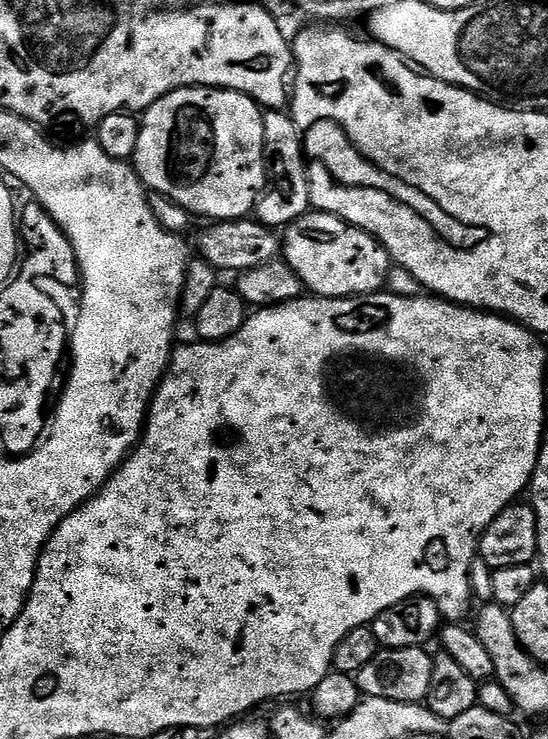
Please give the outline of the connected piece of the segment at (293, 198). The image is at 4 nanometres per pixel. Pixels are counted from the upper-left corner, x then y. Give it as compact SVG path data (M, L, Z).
M284 110L264 112L264 159L271 187L276 187L280 200L261 198L254 209L255 219L267 228L283 230L310 211L312 199L308 185L308 164L304 160L304 144L300 141L301 129Z

